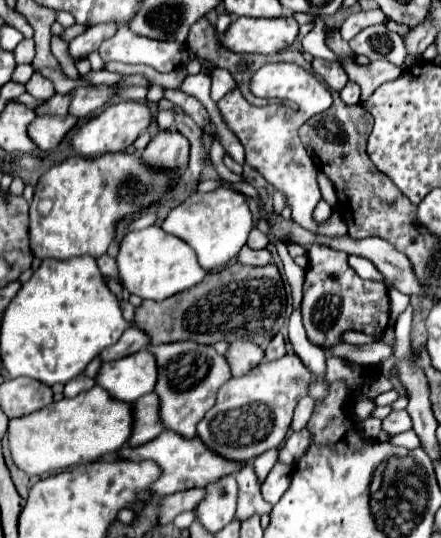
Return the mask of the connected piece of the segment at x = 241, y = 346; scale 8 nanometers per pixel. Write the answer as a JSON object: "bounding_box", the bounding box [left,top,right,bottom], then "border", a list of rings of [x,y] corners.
{"bounding_box":[225,342,263,378],"border":[[[233,342],[225,352],[225,360],[231,368],[231,376],[239,378],[263,362],[263,350],[251,342]]]}

